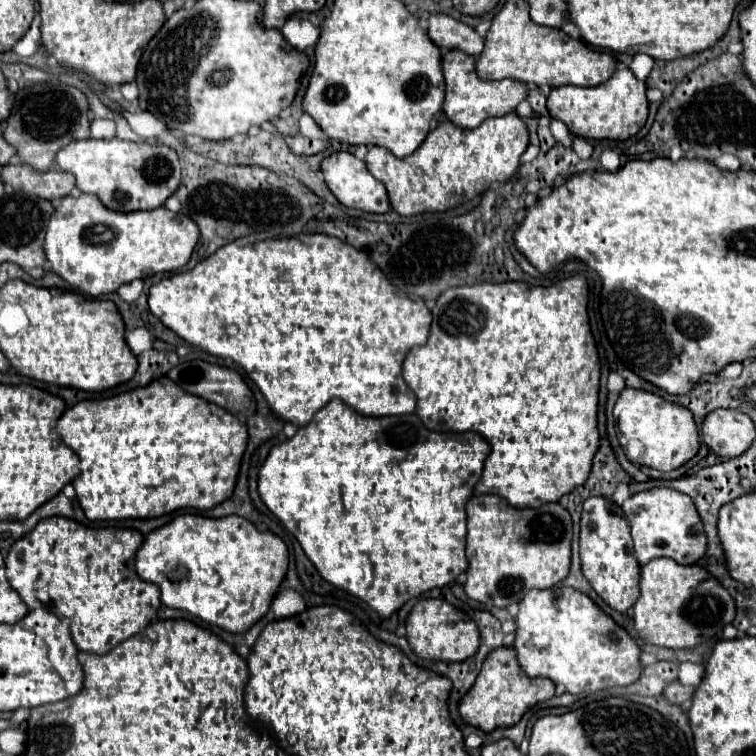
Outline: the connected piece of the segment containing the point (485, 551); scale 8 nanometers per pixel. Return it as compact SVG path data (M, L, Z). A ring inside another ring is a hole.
M474 495L466 503L466 583L464 593L488 607L508 607L518 603L530 589L556 587L570 569L570 543L572 543L572 519L560 503L546 503L536 509L514 509L496 495Z

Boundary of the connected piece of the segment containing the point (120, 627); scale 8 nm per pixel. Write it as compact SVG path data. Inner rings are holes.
M48 517L10 547L6 555L6 577L10 587L22 597L30 611L48 609L56 613L56 617L68 621L70 635L78 651L106 655L124 639L144 631L160 609L160 591L156 589L156 585L140 581L134 571L134 555L142 545L142 539L144 537L134 529L90 529L66 517Z

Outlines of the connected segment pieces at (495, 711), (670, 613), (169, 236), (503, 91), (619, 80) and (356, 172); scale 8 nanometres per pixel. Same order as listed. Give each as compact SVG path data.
M500 647L488 653L484 665L476 677L472 689L460 699L458 713L466 725L482 729L484 733L492 733L498 727L516 725L522 715L532 709L536 703L546 701L554 695L556 685L548 679L530 679L524 675L520 665L516 665L516 651L512 647Z
M652 559L640 573L640 597L632 607L634 627L642 641L668 647L690 649L706 643L736 615L734 599L698 565L678 565L672 559Z
M68 195L60 199L54 215L50 217L46 239L44 239L44 253L50 263L50 271L62 277L72 289L78 289L84 295L98 297L106 293L114 293L120 285L132 283L134 279L146 279L154 273L176 271L190 261L190 255L198 241L198 229L192 219L184 217L182 213L172 213L164 207L152 211L132 211L132 213L112 213L104 209L92 195Z
M444 51L442 53L442 75L446 81L446 99L444 99L444 113L452 123L458 127L478 127L484 119L506 115L516 109L516 105L526 99L524 83L502 79L502 81L482 81L476 77L474 71L474 57L468 57L460 51Z
M622 67L622 69L616 69L614 75L606 83L600 83L596 87L576 87L576 85L554 87L552 93L548 95L548 111L550 111L550 117L564 121L566 127L574 135L578 135L578 137L592 139L588 135L594 133L594 139L616 139L616 141L624 141L624 139L636 135L644 127L644 123L646 123L646 117L648 117L646 83L638 81L628 67Z
M340 151L336 155L326 157L322 161L322 173L324 173L326 185L330 187L330 191L342 205L360 209L360 211L368 211L368 213L386 213L390 209L390 201L388 201L388 193L386 193L384 185L376 177L372 177L366 163L358 161L352 153Z

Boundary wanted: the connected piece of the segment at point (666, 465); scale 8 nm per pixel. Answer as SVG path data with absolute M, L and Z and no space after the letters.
M624 389L614 405L614 419L618 421L620 447L636 467L672 471L692 459L700 447L700 433L692 413L686 407L670 403L648 391Z

